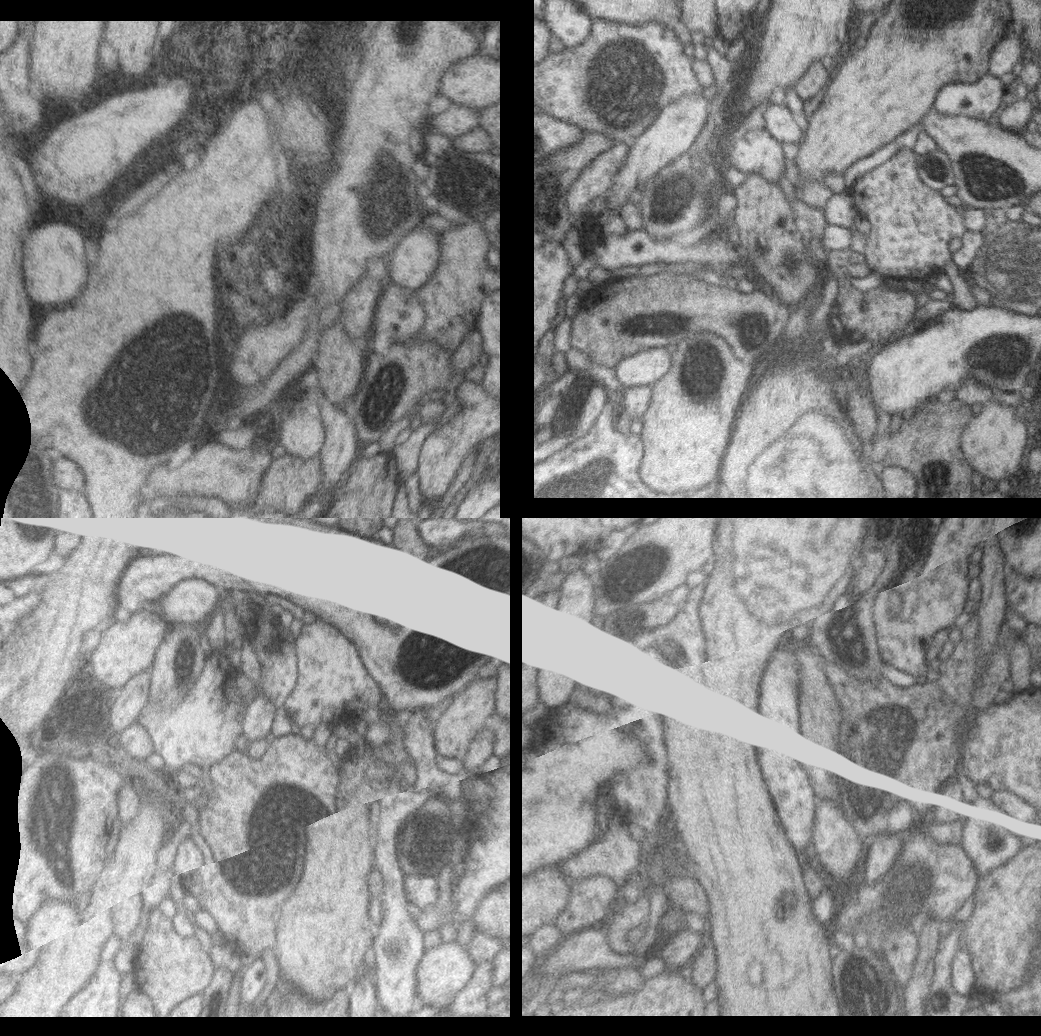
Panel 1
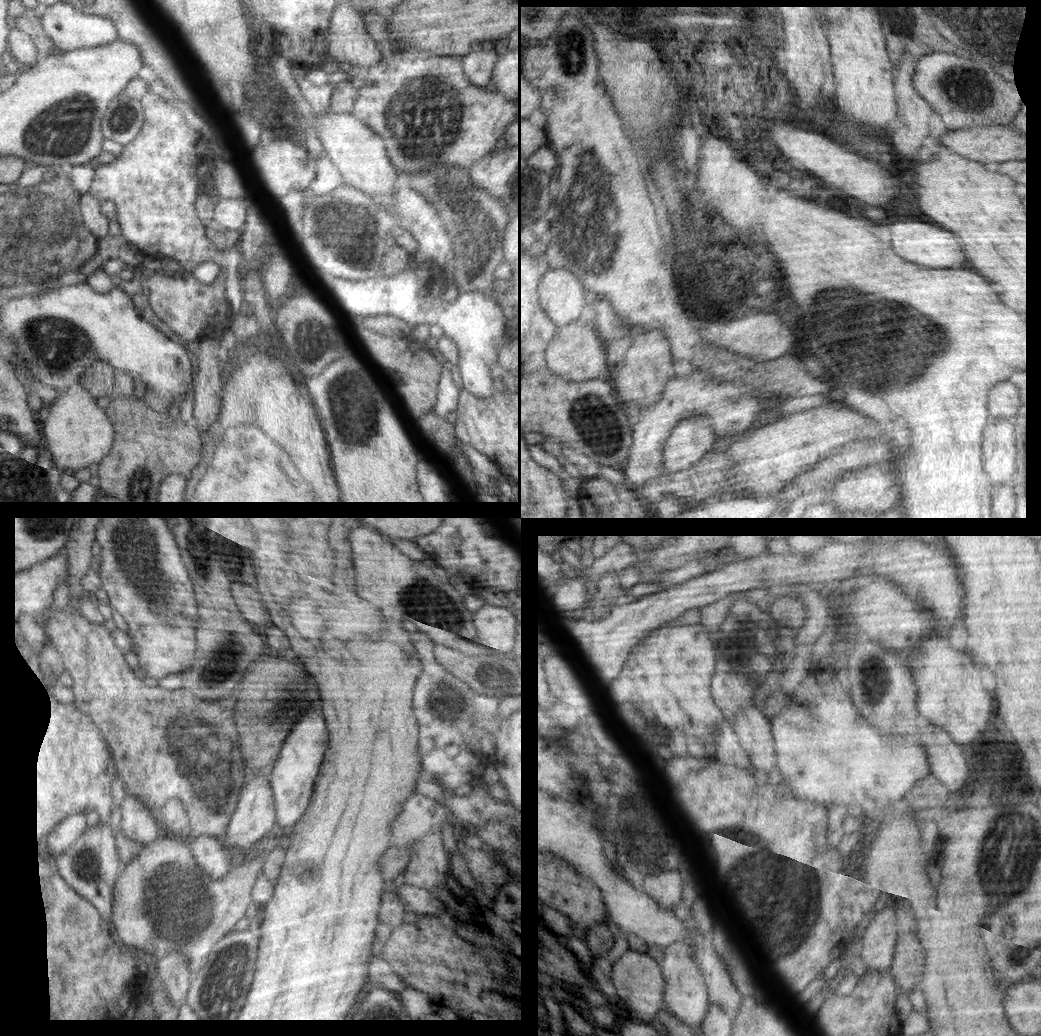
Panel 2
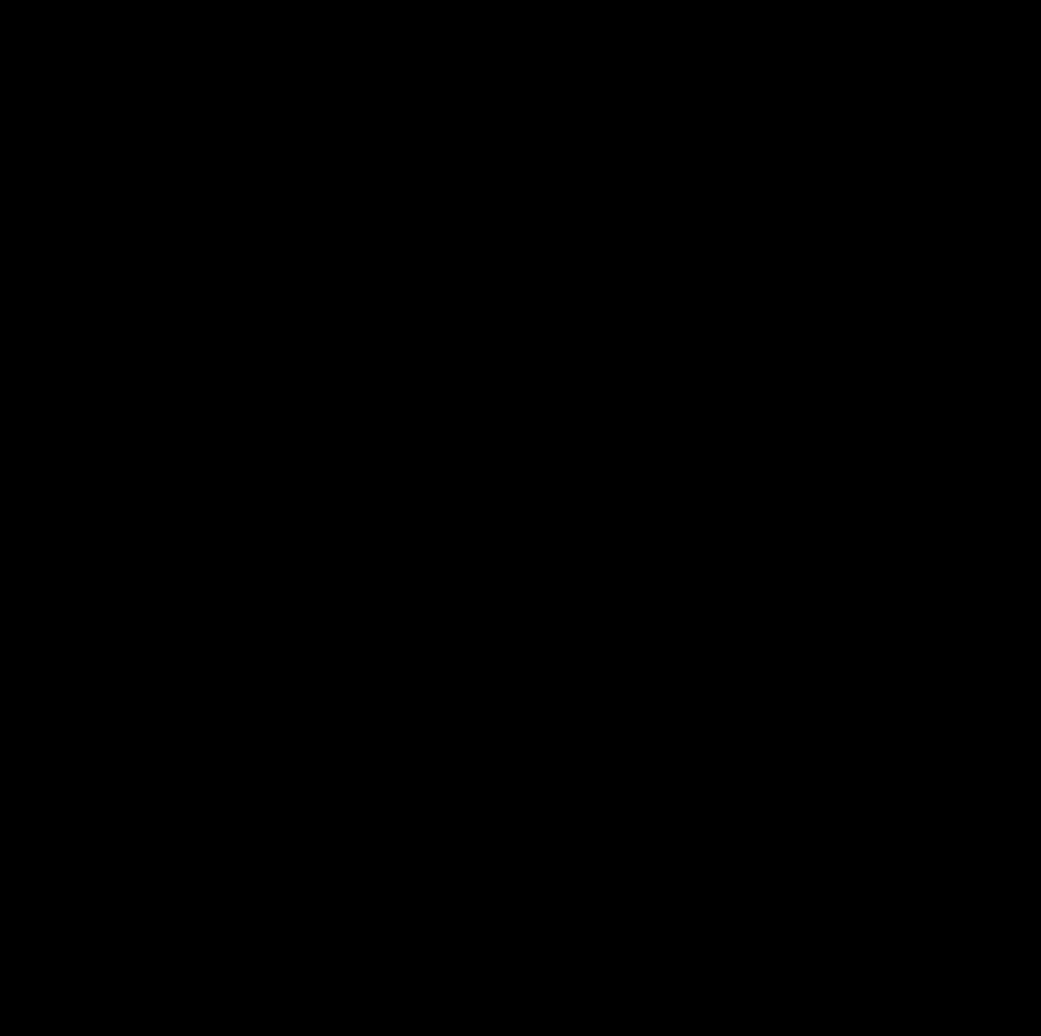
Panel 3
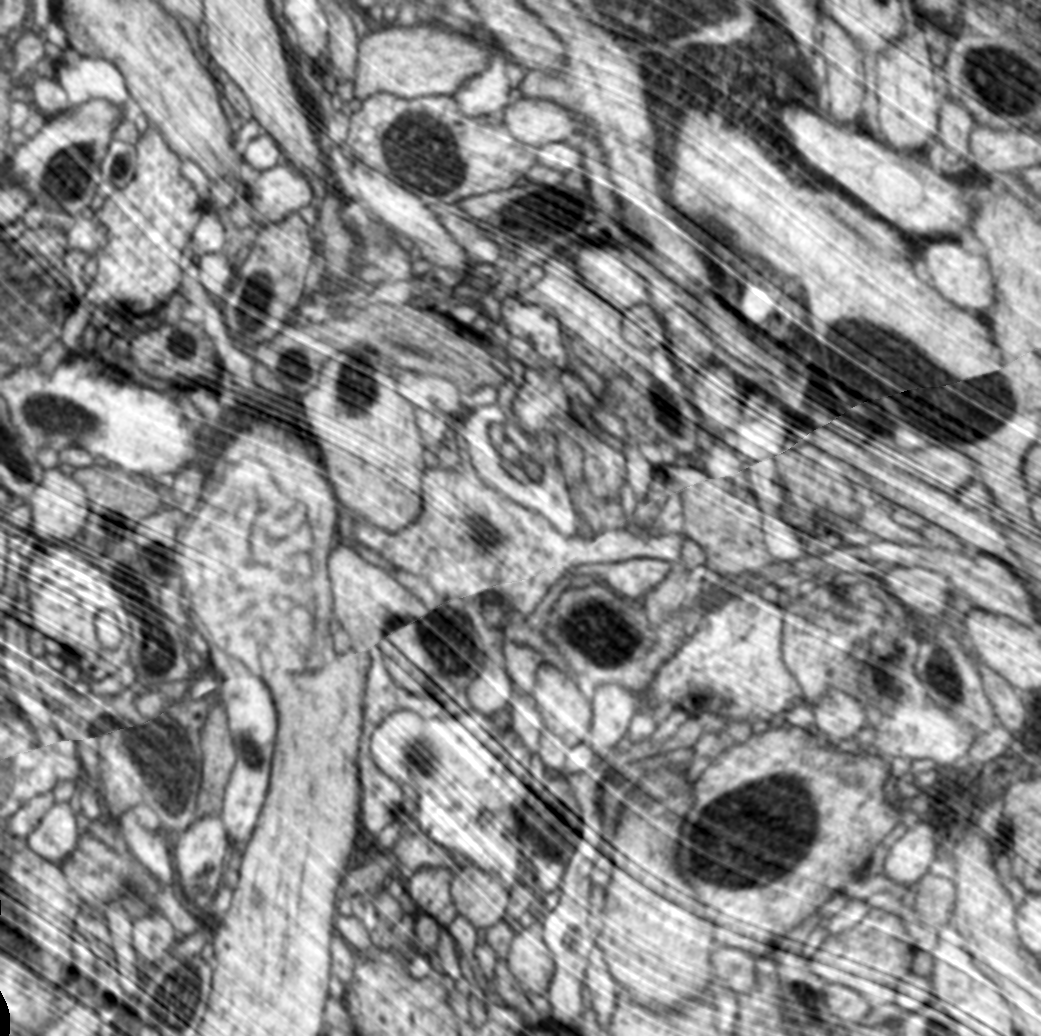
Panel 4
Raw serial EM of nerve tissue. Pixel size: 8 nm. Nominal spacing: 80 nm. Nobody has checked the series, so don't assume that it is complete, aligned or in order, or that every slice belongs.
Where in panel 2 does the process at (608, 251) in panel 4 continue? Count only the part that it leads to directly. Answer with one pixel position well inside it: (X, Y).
(560, 295)

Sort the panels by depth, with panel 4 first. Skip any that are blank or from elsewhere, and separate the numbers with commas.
4, 1, 2

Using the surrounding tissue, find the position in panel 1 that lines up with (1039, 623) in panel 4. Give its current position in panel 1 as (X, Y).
(104, 618)

